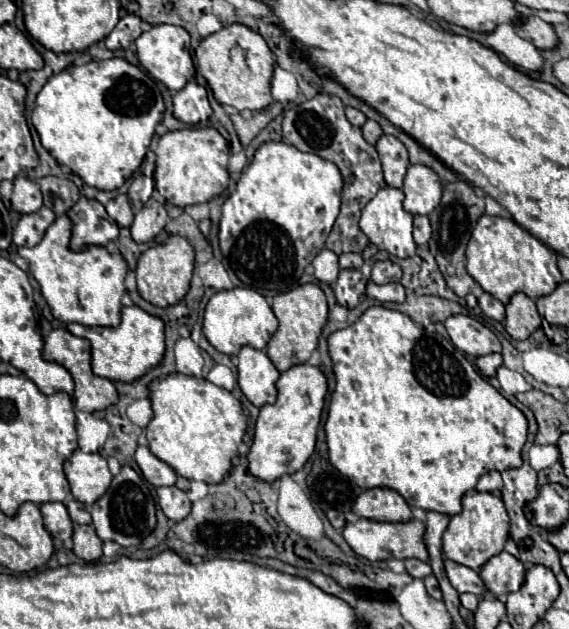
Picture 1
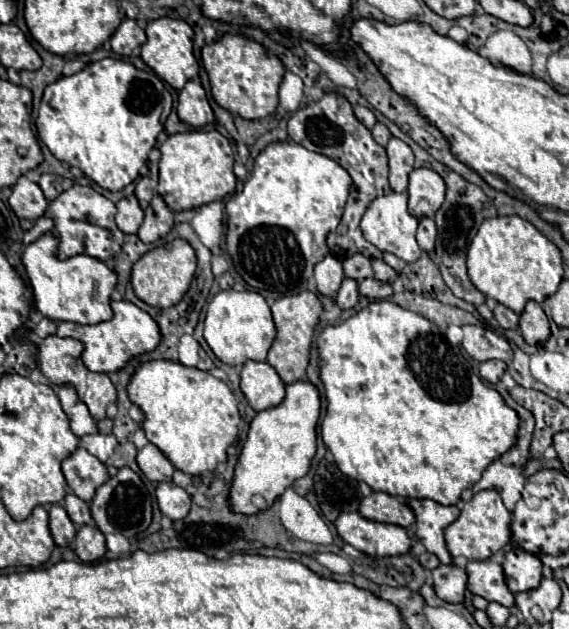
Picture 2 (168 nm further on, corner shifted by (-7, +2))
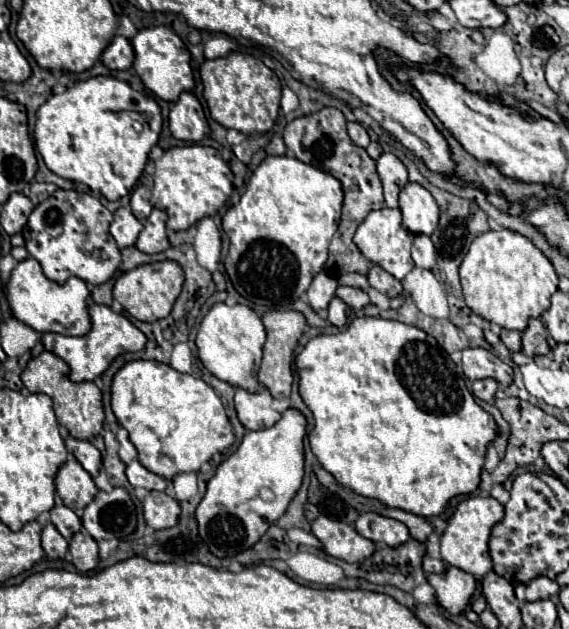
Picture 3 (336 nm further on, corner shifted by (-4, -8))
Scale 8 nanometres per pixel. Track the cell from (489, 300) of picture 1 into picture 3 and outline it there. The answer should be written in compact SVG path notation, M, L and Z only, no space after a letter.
M502 329L500 331L500 339L502 343L514 353L514 351L520 351L520 333L518 331L508 331L508 329Z

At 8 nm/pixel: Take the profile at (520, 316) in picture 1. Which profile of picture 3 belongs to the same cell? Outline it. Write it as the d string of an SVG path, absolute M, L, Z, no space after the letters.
M530 319L528 329L522 333L522 353L526 353L528 357L534 355L546 355L550 351L548 341L546 341L546 327L540 319Z

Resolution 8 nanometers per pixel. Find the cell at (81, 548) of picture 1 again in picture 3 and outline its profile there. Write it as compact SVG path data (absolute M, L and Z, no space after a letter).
M78 531L72 537L72 541L70 541L70 555L72 555L74 567L80 573L92 571L98 565L98 545L86 531Z

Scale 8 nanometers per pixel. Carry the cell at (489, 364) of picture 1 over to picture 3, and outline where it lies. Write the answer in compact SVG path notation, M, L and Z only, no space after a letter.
M478 379L478 381L474 381L474 385L472 385L474 397L478 397L478 399L482 399L482 401L488 401L488 403L494 401L496 389L498 389L498 383L496 383L494 379Z

